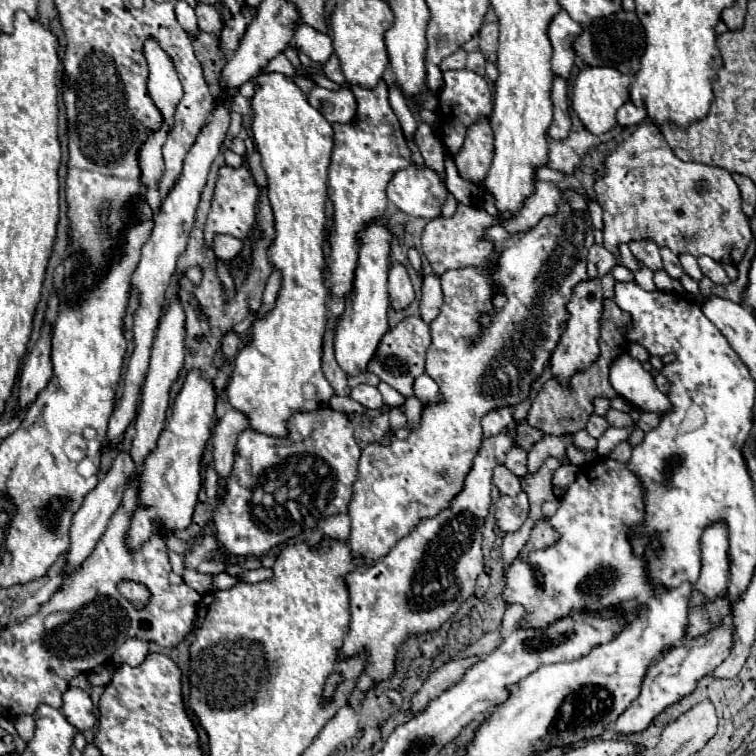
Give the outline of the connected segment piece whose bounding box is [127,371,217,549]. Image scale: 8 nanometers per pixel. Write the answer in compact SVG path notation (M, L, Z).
M189 371L183 389L175 399L167 429L161 433L157 449L145 459L139 475L139 501L145 509L139 509L131 521L127 533L127 545L131 549L139 549L141 543L151 537L153 523L159 523L161 533L185 529L191 523L197 493L201 489L201 457L211 437L211 425L215 421L215 403L217 393L213 381L201 375L201 371Z

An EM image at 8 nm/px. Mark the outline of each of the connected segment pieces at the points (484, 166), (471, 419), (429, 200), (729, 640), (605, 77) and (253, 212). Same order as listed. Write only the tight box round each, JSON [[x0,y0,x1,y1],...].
[[453,117,493,183],[347,191,595,563],[387,165,447,219],[615,619,733,733],[573,67,631,135],[205,167,259,243]]

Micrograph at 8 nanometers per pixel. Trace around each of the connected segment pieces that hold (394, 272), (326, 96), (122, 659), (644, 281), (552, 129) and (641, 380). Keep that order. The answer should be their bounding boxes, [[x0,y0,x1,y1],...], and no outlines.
[[389,263,415,311],[307,87,357,123],[113,639,149,667],[635,267,657,291],[547,77,571,141],[609,353,671,417]]

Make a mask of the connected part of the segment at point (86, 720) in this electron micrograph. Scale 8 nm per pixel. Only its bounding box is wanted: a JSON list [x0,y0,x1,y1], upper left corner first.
[61,687,95,731]

